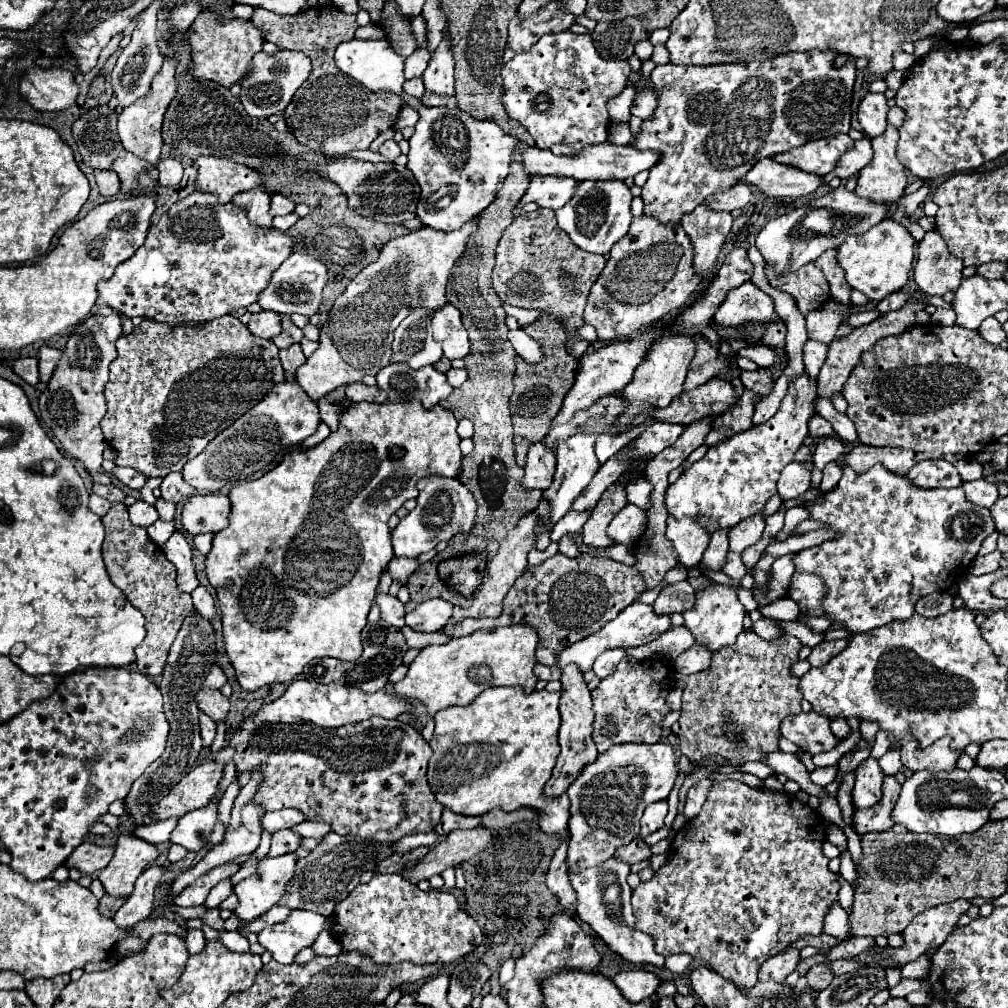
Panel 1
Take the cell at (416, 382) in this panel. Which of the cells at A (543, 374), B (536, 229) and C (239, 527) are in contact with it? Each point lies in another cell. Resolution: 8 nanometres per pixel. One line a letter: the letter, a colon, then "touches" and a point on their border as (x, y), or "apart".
A: apart
B: apart
C: touches (414, 399)

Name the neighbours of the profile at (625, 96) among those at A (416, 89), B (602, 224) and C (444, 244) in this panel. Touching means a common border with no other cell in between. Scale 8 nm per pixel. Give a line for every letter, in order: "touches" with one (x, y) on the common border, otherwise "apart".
A: apart
B: apart
C: apart

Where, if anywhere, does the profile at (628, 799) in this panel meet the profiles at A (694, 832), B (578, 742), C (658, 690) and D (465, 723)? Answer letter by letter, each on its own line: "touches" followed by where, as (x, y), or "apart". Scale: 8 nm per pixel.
A: apart
B: touches (581, 771)
C: touches (632, 742)
D: touches (569, 813)

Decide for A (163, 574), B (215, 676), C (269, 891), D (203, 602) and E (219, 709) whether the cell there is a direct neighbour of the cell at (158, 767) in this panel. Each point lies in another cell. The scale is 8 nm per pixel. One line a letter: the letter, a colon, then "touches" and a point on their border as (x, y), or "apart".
A: touches (173, 641)
B: touches (207, 673)
C: apart
D: touches (201, 616)
E: touches (196, 700)

